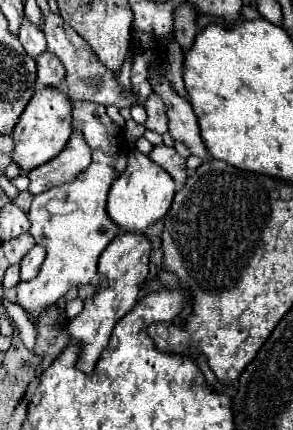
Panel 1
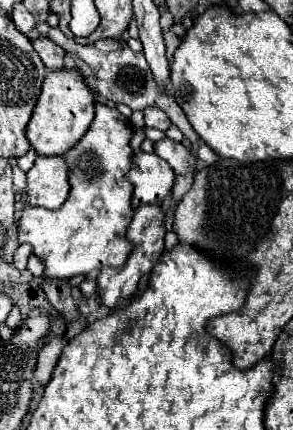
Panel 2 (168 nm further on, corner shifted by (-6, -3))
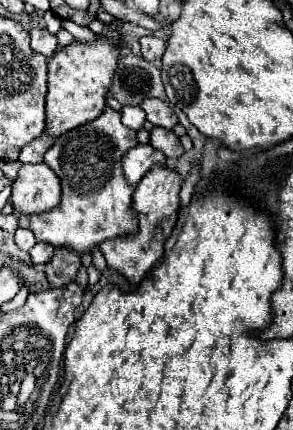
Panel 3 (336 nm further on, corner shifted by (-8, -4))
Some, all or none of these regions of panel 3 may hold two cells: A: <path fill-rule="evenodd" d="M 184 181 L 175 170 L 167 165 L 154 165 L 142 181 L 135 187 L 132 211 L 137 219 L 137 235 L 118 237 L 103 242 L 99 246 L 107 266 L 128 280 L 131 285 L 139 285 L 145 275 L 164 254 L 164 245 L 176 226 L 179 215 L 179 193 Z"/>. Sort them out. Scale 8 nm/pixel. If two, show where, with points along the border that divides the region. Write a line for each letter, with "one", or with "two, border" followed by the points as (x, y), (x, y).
A: one

